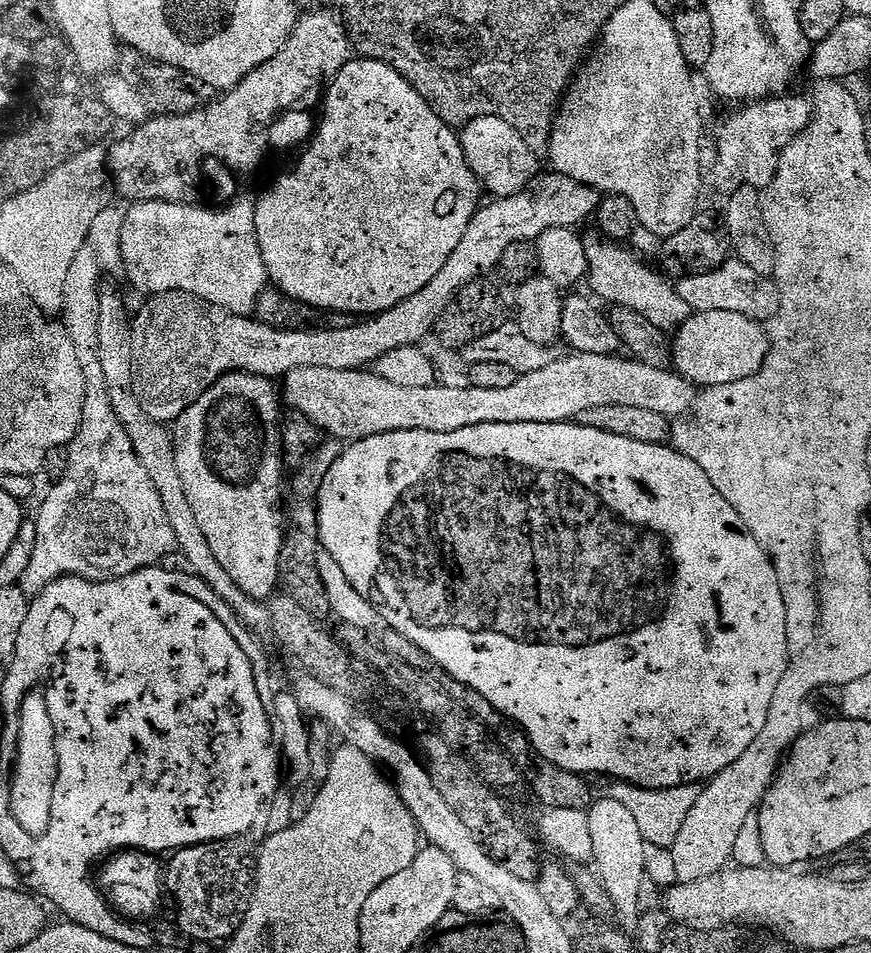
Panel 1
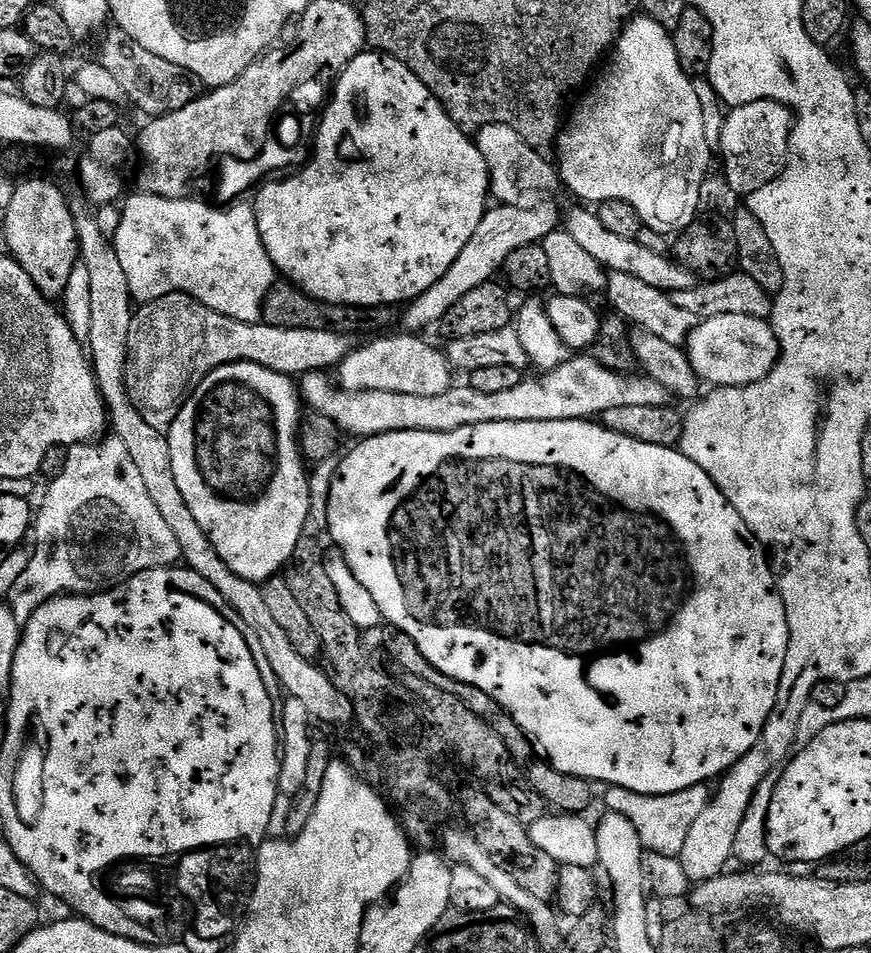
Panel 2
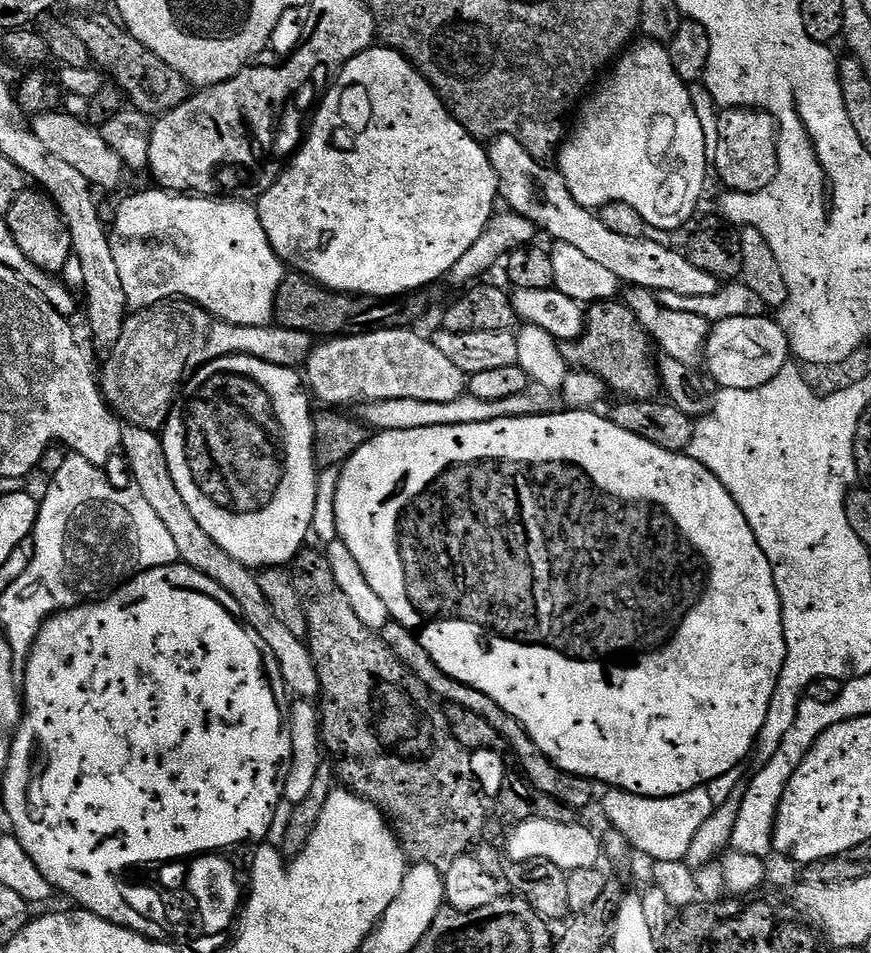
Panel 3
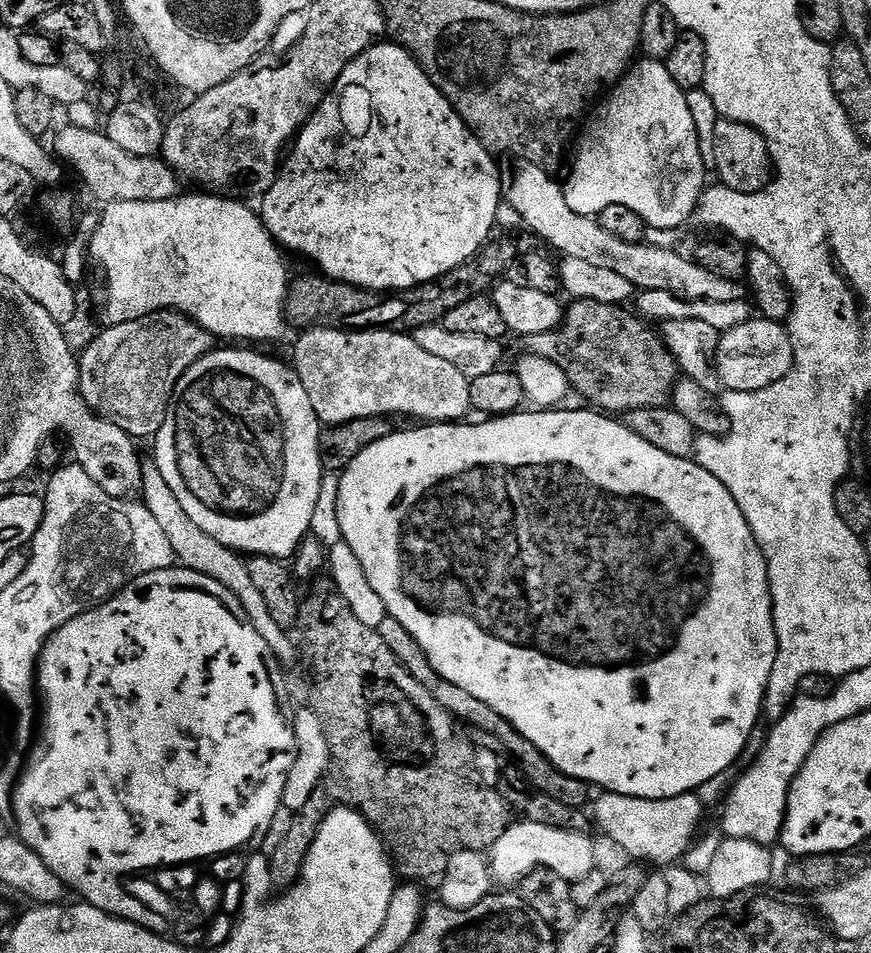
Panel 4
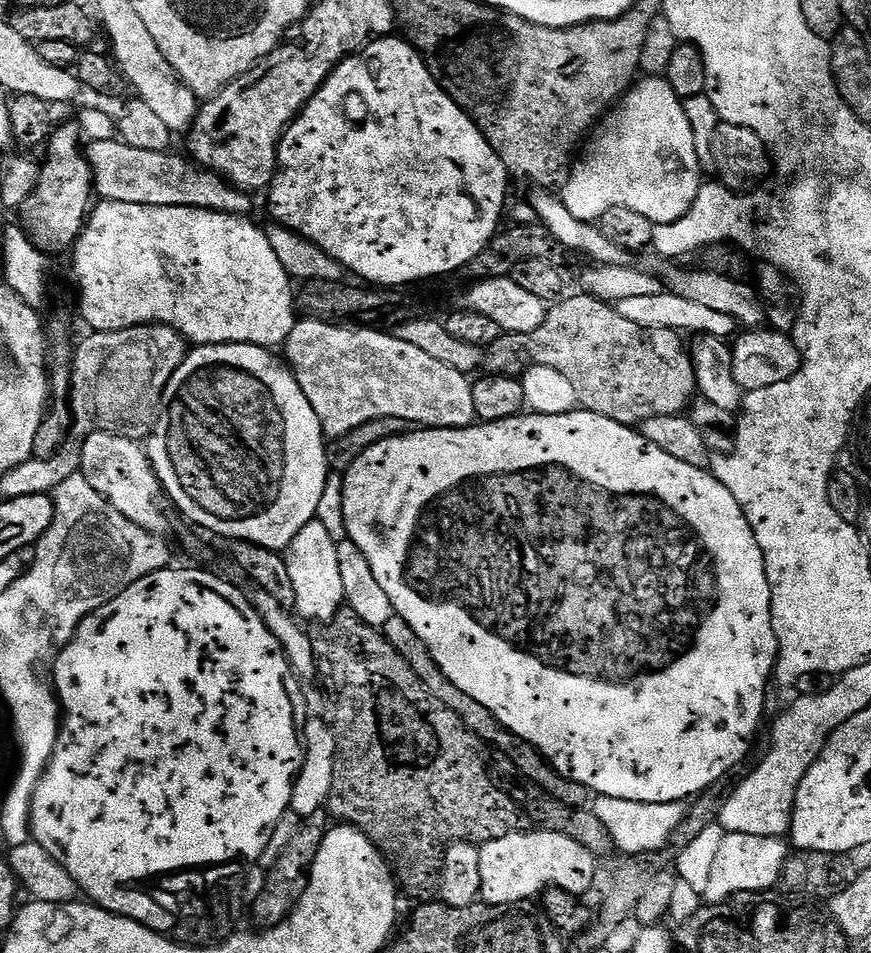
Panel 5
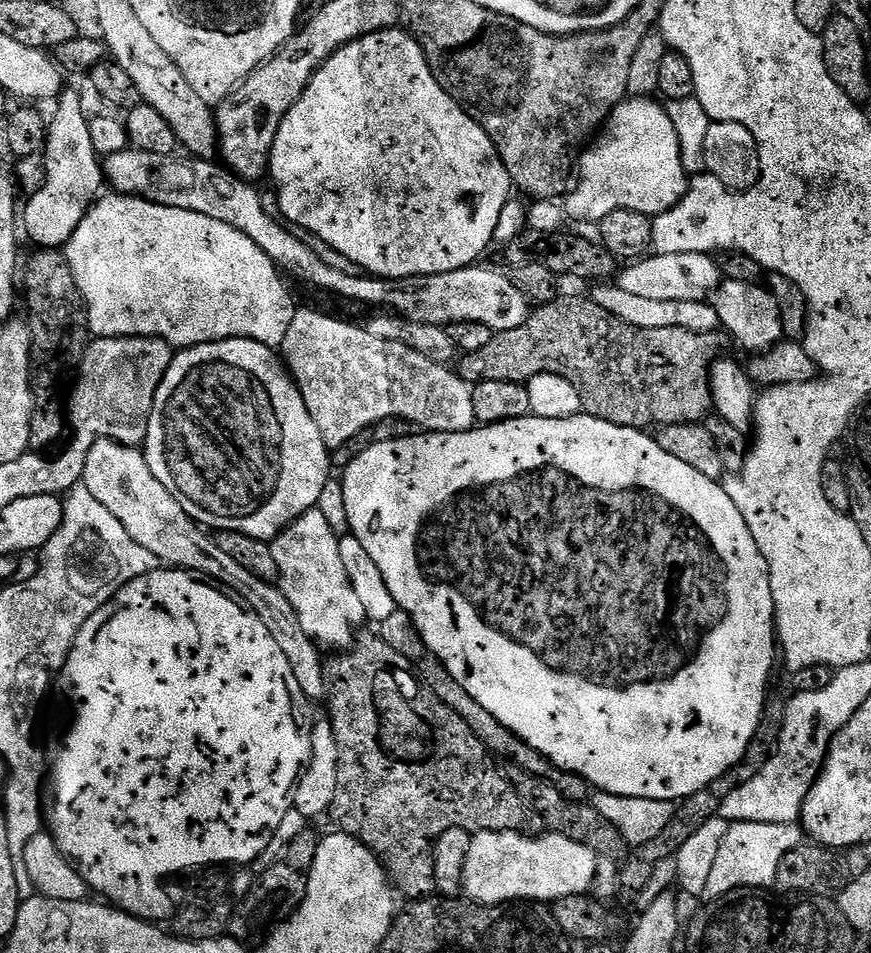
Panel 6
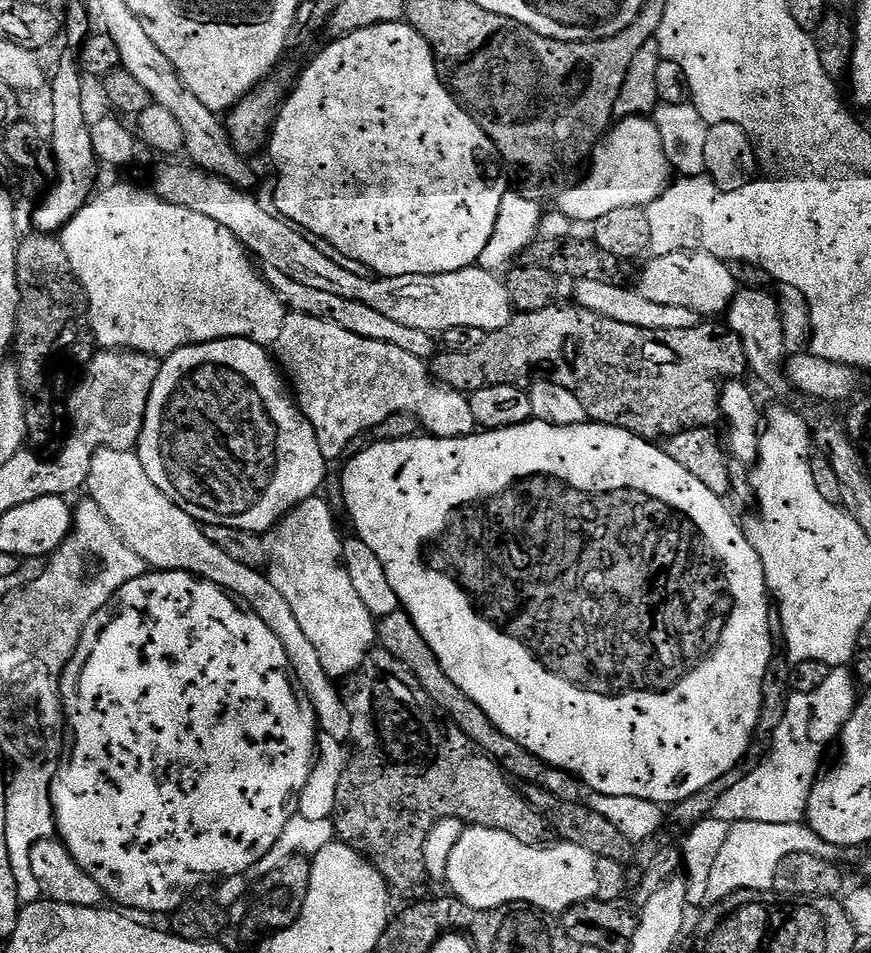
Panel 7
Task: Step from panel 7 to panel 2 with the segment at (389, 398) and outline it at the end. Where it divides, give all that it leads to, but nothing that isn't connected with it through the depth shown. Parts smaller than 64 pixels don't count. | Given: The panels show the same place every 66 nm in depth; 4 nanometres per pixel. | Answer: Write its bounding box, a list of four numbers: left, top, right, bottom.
[338,334,454,398]

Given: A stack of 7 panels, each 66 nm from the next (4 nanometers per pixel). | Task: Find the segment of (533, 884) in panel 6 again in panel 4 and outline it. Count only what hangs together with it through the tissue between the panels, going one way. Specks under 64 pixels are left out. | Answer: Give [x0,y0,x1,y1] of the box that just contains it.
[490,822,598,886]

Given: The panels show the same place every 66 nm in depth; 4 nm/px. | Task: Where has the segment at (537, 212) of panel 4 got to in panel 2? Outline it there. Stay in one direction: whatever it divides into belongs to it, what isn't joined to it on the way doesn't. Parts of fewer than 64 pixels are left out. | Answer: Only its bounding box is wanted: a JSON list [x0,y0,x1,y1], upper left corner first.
[474,124,698,294]

